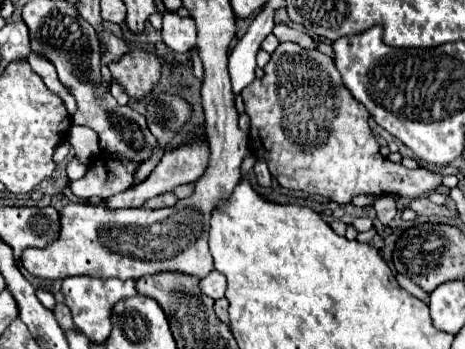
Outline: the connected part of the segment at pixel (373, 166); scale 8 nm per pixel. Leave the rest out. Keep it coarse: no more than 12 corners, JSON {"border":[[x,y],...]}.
{"border":[[280,43],[242,93],[250,149],[336,203],[434,191],[380,155],[332,57]]}

